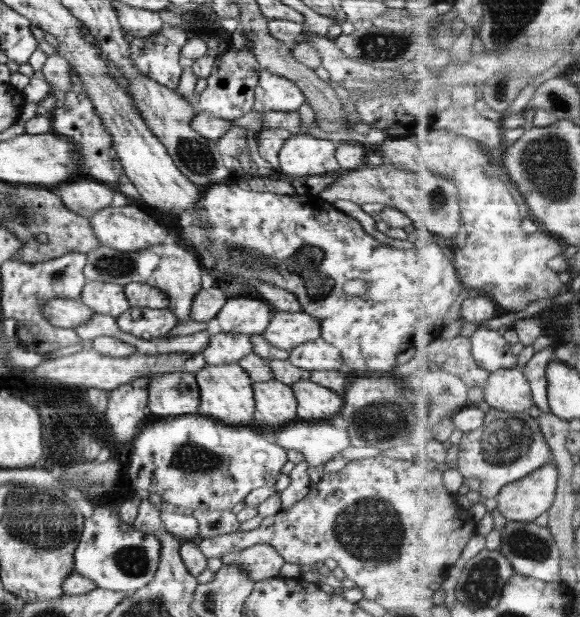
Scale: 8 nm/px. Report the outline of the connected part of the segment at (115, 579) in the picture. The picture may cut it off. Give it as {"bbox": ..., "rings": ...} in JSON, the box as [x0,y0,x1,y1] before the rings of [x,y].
{"bbox":[74,502,162,595],"rings":[[[103,502],[95,504],[91,516],[84,519],[81,540],[74,550],[74,572],[91,579],[99,588],[121,591],[131,595],[136,590],[142,589],[143,586],[149,584],[151,579],[154,578],[160,561],[162,544],[151,533],[139,532],[135,528],[121,530],[121,521],[119,513],[115,512],[109,505]]]}

